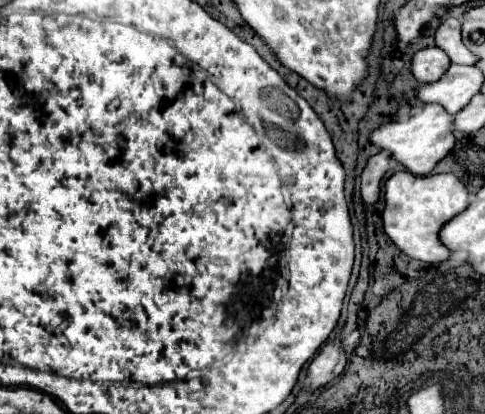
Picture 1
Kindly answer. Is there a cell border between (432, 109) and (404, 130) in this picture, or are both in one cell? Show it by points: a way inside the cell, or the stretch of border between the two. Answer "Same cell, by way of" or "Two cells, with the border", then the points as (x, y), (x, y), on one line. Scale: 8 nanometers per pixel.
Same cell, by way of (419, 121)

